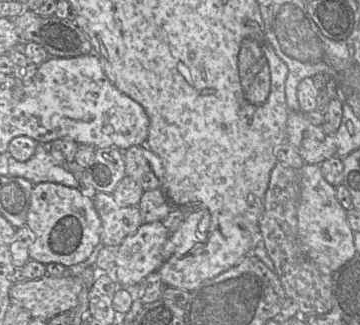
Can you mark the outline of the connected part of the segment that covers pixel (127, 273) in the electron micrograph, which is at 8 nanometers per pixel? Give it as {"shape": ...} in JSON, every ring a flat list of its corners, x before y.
{"shape":[[161,221,143,223,116,248,115,281,135,289,146,276,158,271,163,248,171,233]]}

